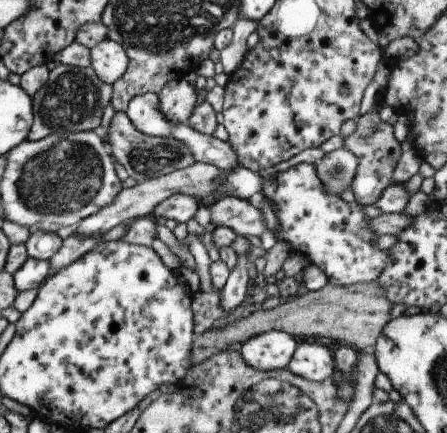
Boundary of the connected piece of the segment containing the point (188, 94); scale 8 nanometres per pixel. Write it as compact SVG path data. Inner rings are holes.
M184 79L166 82L157 94L158 107L163 118L172 125L183 124L195 108L195 88Z

